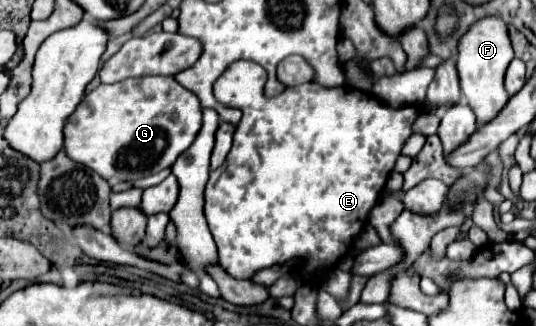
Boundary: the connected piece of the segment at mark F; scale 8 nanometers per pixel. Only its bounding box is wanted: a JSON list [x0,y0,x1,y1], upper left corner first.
[456,18,514,126]

